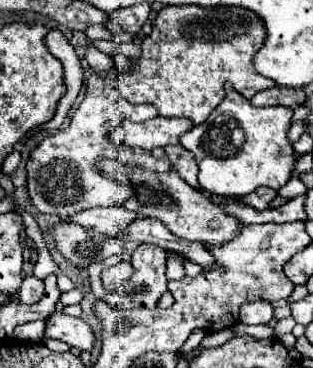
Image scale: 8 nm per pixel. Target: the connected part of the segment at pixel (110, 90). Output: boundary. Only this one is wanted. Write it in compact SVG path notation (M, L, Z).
M116 70L108 74L92 74L88 80L88 90L78 110L74 112L70 126L62 132L46 136L32 152L26 164L28 168L28 194L32 204L42 214L54 214L62 220L96 206L120 206L134 196L134 186L126 174L120 180L110 180L102 170L98 170L98 160L116 160L122 166L144 168L152 172L166 172L170 168L168 158L156 160L150 152L132 146L114 146L110 142L110 130L120 126L120 122L142 122L158 116L158 110L150 104L130 104L122 98L116 88Z

